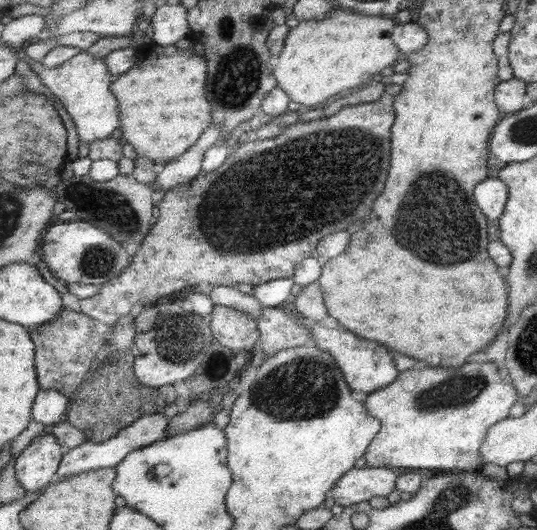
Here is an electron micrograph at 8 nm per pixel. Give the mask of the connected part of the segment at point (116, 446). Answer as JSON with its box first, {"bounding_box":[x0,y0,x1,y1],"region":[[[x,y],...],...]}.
{"bounding_box":[52,415,171,484],"region":[[[144,415],[138,421],[134,421],[131,426],[124,429],[117,437],[101,442],[84,442],[76,448],[66,451],[63,455],[62,466],[60,467],[56,478],[52,484],[60,483],[66,477],[72,475],[80,475],[84,471],[92,471],[92,469],[117,468],[121,461],[132,451],[138,448],[146,447],[150,443],[156,443],[160,439],[166,437],[166,431],[170,426],[171,419],[166,415]]]}

